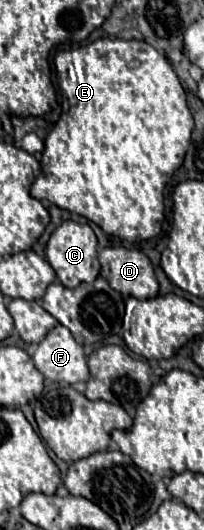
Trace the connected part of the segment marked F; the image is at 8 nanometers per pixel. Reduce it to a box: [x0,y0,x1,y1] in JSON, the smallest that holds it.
[33,325,89,383]

